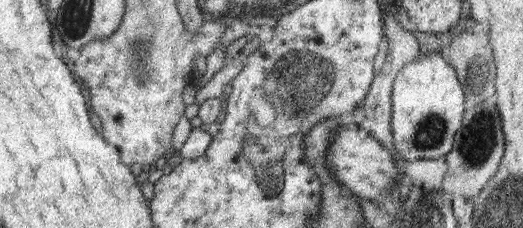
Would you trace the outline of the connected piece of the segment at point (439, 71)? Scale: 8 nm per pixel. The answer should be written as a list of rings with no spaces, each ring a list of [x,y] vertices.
[[[440,53],[405,65],[396,76],[392,90],[391,130],[394,148],[406,161],[445,157],[463,124],[467,97],[456,72]]]

